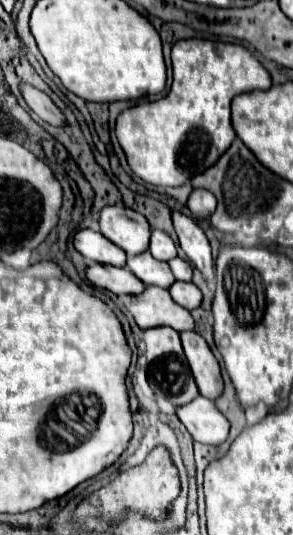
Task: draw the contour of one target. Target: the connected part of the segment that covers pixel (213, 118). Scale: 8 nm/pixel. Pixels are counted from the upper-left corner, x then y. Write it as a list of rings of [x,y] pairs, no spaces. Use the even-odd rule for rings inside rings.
[[[197,38],[179,40],[171,50],[171,64],[173,64],[173,86],[169,94],[161,100],[123,110],[115,124],[115,136],[125,152],[131,172],[143,182],[161,188],[183,186],[193,176],[209,170],[215,164],[215,160],[219,160],[219,156],[223,156],[229,144],[235,140],[229,110],[231,100],[237,94],[249,94],[255,90],[271,88],[271,78],[267,70],[259,64],[255,56],[251,56],[245,48],[237,44],[219,44]]]

